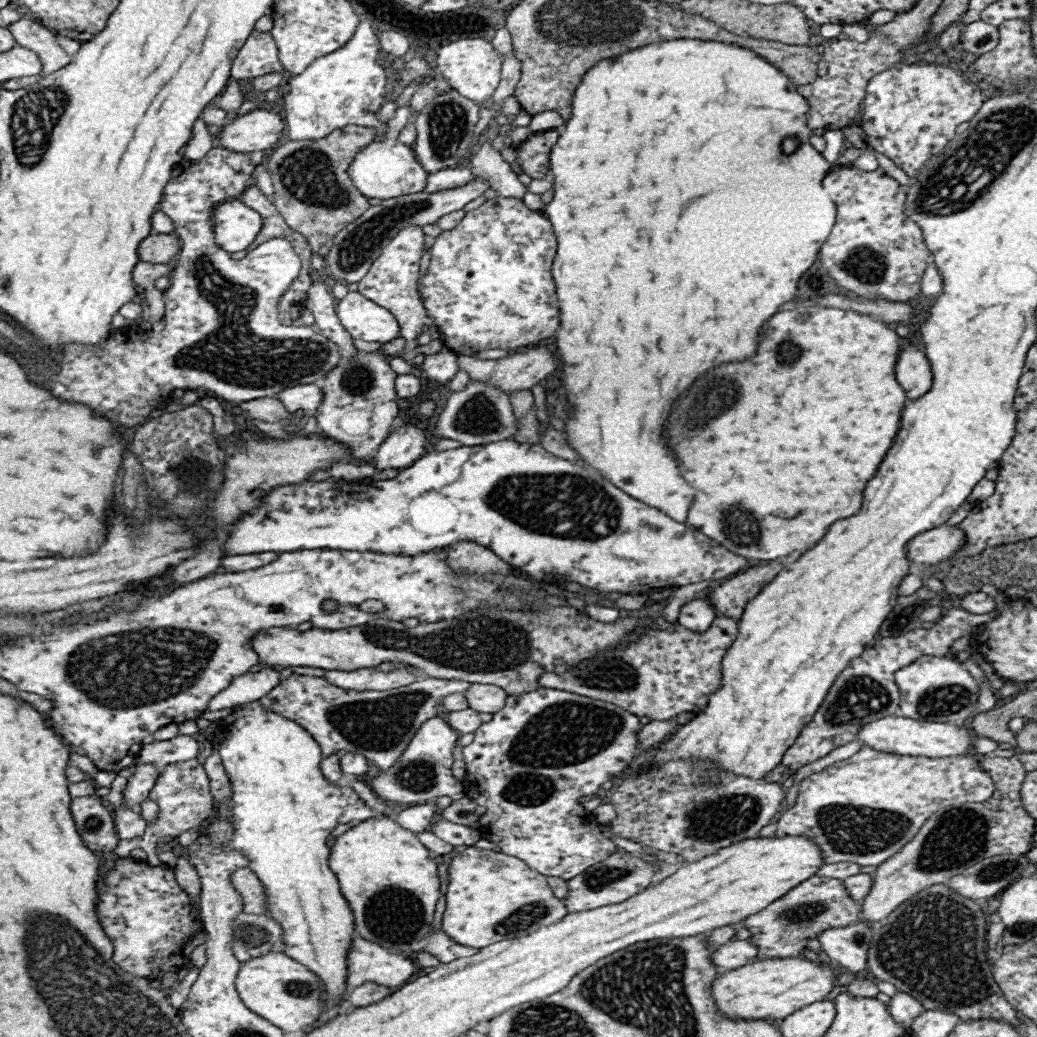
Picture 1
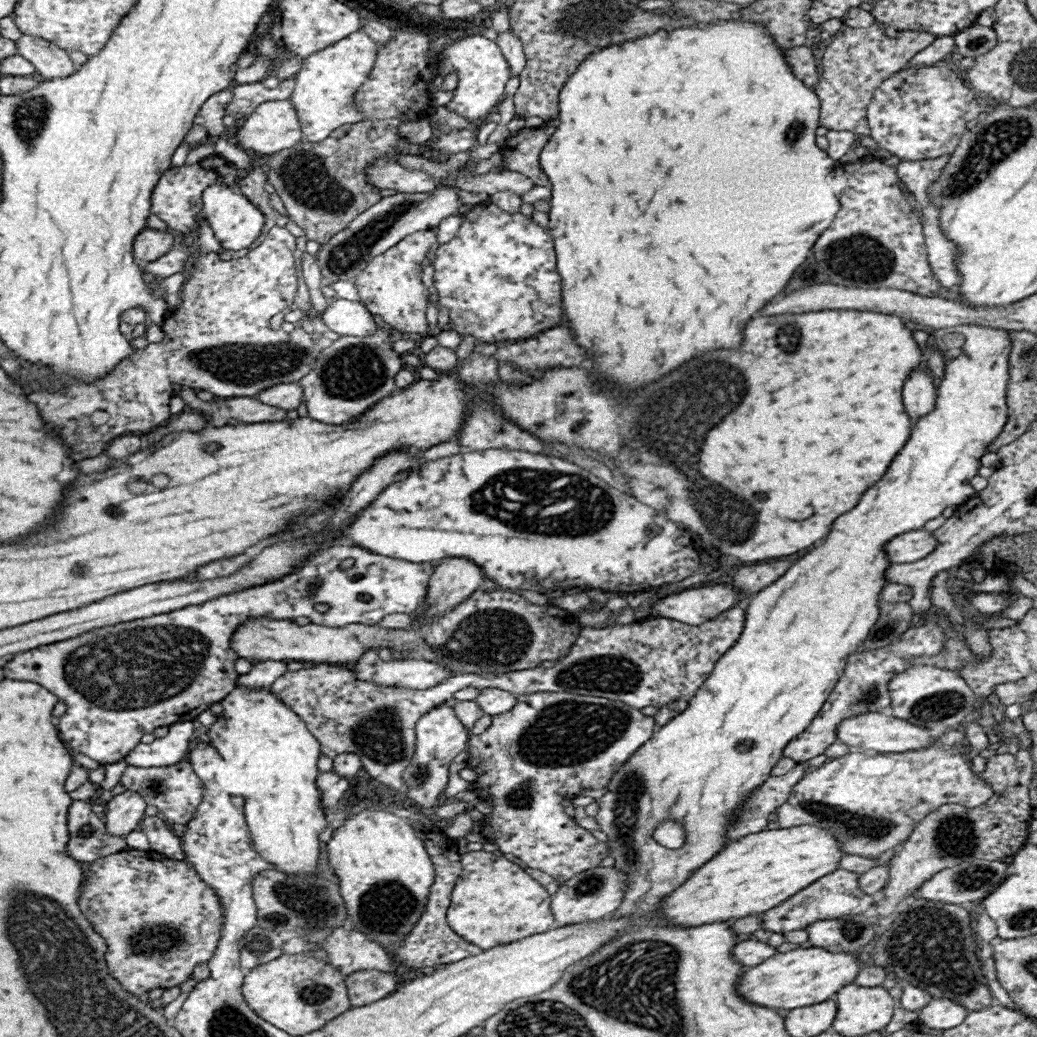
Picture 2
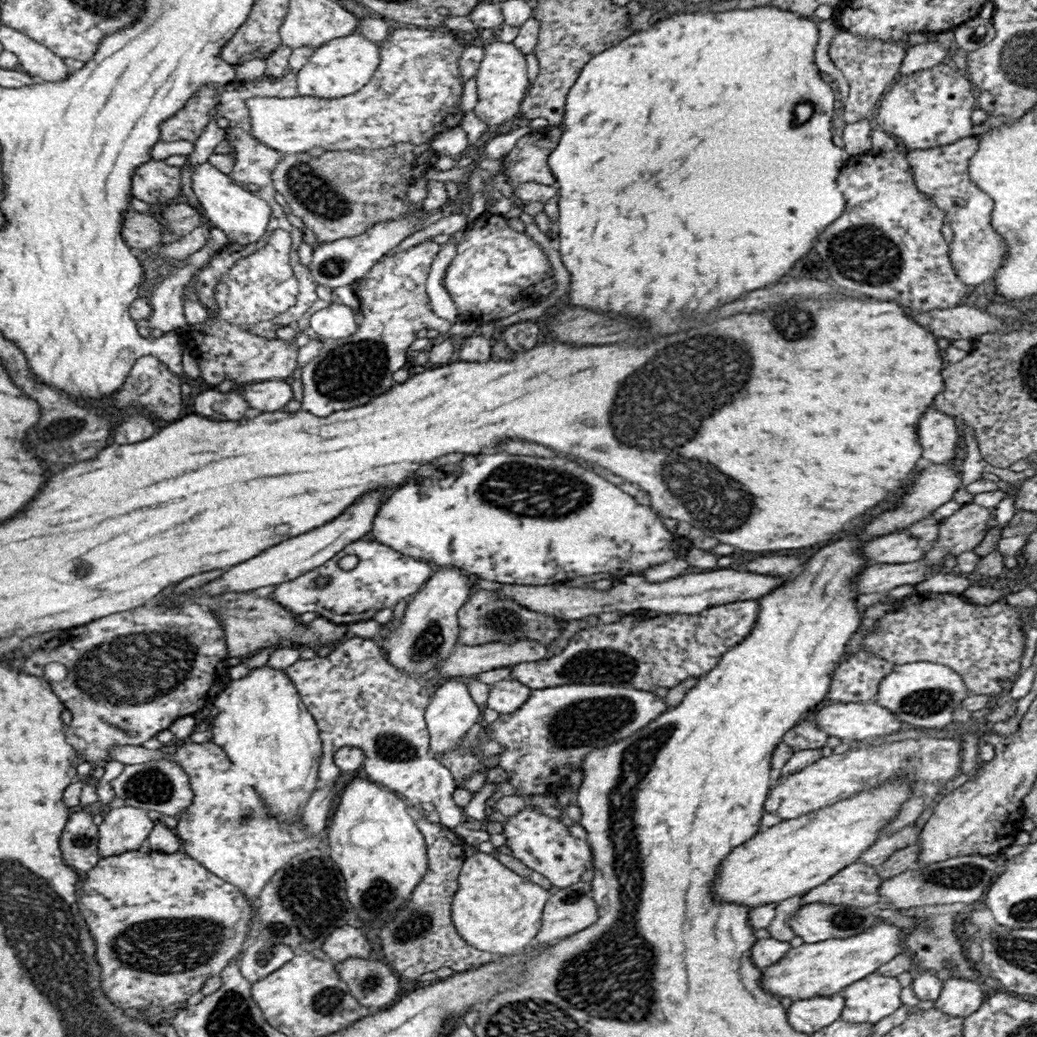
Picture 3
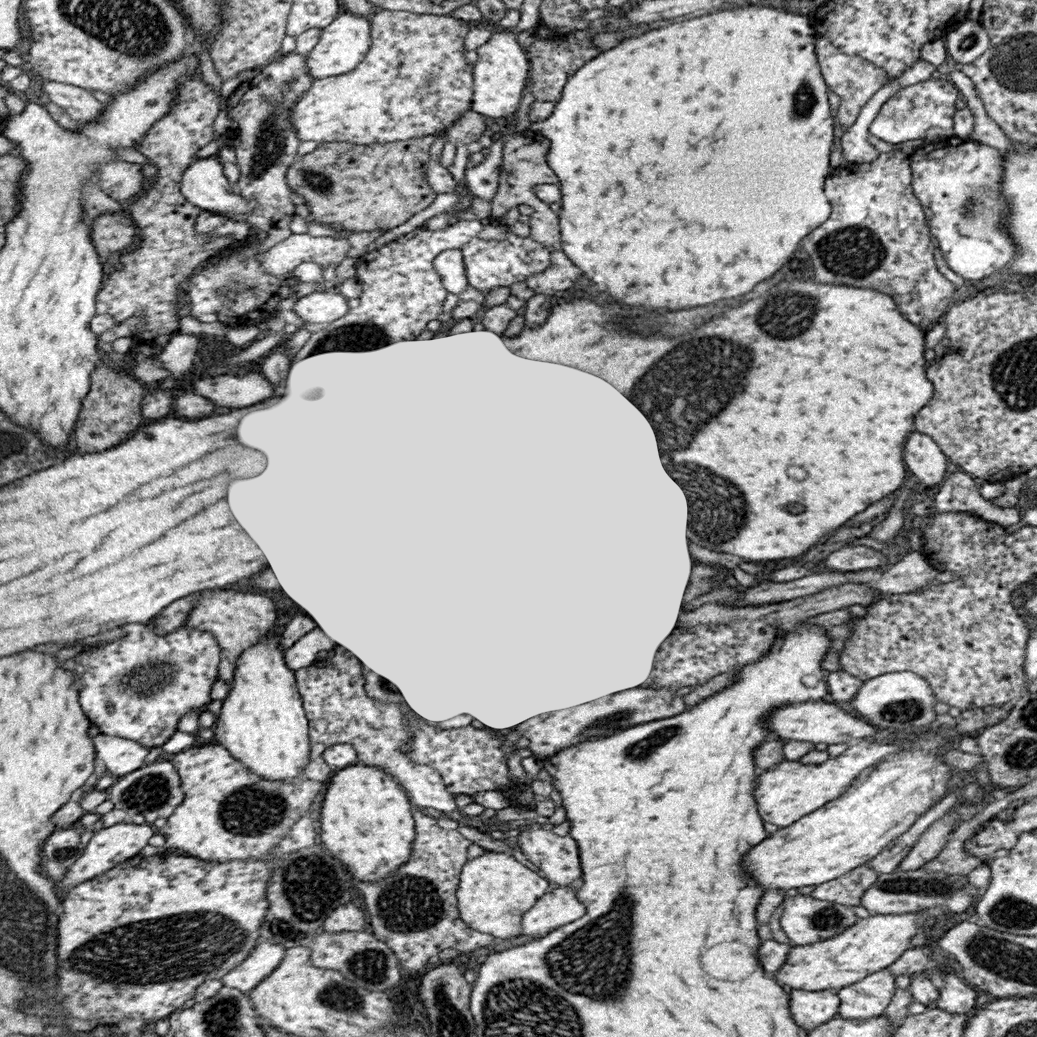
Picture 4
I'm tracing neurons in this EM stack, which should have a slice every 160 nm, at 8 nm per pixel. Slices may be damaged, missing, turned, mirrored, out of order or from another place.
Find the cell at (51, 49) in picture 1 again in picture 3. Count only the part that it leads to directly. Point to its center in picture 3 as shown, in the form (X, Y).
(36, 58)

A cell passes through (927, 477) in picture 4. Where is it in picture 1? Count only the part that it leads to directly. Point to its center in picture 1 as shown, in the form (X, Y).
(913, 370)

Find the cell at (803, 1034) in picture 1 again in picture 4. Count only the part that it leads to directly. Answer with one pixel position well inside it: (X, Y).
(810, 1008)

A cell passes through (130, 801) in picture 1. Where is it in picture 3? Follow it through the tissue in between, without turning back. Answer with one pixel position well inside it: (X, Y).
(124, 830)

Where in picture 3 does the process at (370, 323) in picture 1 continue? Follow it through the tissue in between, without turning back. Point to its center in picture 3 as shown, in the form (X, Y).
(335, 322)

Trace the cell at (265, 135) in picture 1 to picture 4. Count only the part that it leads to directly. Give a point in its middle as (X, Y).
(413, 82)

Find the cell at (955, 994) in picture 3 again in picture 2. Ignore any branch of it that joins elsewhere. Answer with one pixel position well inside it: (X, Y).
(942, 1015)

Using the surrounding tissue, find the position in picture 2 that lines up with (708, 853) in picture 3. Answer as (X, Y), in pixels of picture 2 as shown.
(709, 853)

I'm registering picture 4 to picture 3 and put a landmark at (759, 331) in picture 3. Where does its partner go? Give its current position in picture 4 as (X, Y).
(752, 340)

